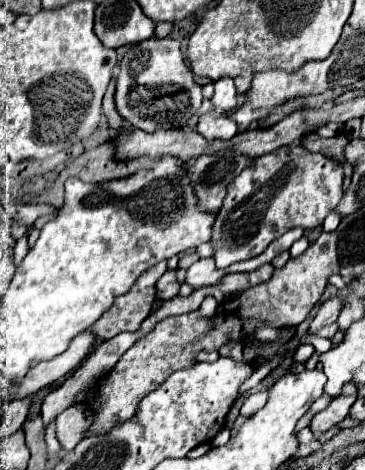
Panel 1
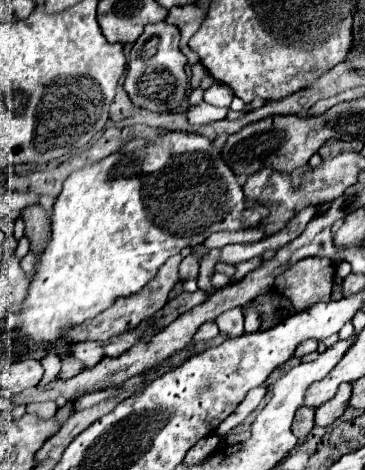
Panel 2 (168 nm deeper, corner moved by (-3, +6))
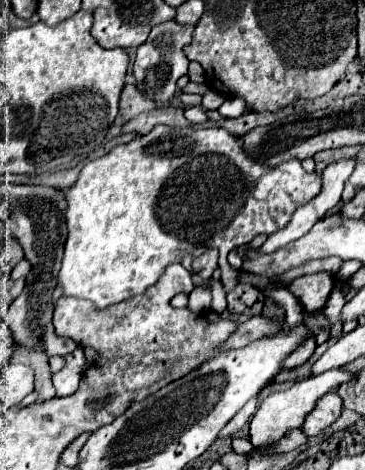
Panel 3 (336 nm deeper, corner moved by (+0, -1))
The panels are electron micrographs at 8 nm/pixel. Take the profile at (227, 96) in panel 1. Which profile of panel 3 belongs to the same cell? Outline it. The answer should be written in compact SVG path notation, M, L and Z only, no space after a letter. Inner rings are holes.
M207 91L207 93L203 95L203 99L201 99L201 105L203 105L205 109L219 109L223 101L225 101L225 97L223 97L221 93L217 93L217 91Z

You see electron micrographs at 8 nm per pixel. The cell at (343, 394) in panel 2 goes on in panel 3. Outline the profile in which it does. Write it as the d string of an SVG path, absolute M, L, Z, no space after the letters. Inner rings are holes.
M335 391L323 395L317 401L317 407L305 417L301 431L305 435L319 435L323 429L327 429L331 423L337 421L337 417L341 415L341 409L343 409L343 401Z

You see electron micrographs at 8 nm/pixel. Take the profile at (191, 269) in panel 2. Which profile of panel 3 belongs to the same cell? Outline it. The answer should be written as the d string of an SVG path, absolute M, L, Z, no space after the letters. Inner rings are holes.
M207 249L203 255L193 259L195 273L201 275L203 279L209 279L213 275L213 271L217 269L217 259L219 259L219 251L217 249Z

